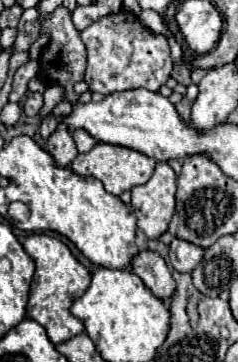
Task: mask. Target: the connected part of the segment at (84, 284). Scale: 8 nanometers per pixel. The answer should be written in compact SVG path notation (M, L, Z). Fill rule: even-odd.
M35 233L35 235L27 237L23 247L25 247L25 251L31 255L31 259L37 265L35 275L33 275L33 283L31 283L29 303L27 303L27 317L31 317L39 325L43 325L47 335L49 335L49 339L55 345L65 343L71 337L83 333L85 331L83 323L75 315L71 315L69 307L91 285L89 269L85 265L81 265L73 257L69 247L63 241L59 241L57 237L51 237L51 235L45 235L45 233Z

